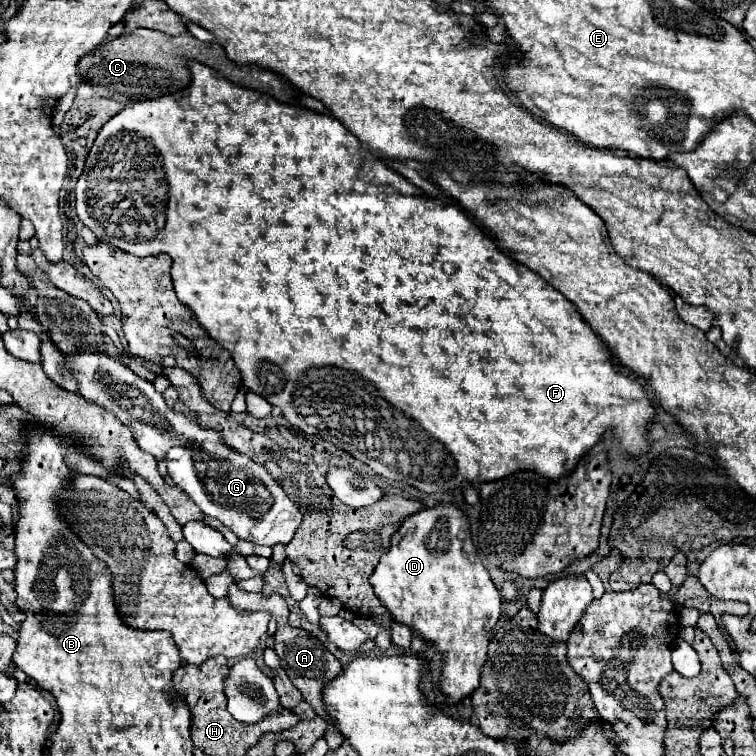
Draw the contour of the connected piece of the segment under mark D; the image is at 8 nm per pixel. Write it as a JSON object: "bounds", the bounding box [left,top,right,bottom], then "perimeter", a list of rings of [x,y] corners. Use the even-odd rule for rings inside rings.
{"bounds":[369,502,501,702],"perimeter":[[[437,502],[433,508],[421,508],[421,512],[407,516],[399,530],[391,536],[389,552],[381,556],[369,582],[375,588],[377,598],[393,614],[393,620],[409,626],[445,652],[445,664],[441,666],[441,688],[449,702],[459,702],[455,698],[469,696],[479,686],[479,670],[487,660],[491,628],[501,614],[501,596],[473,546],[469,518],[465,512],[457,504]]]}

